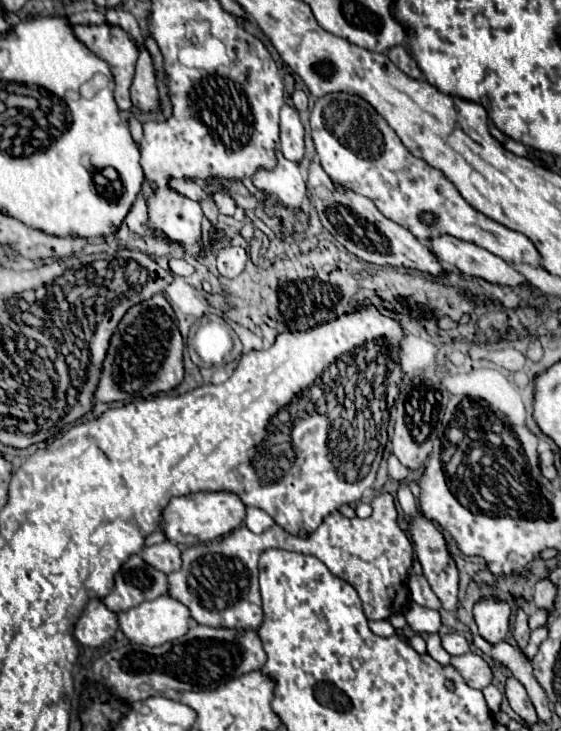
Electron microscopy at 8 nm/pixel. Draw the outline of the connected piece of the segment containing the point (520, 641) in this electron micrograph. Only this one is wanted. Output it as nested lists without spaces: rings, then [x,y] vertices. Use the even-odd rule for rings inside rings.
[[[523,596],[515,598],[517,618],[515,618],[515,624],[513,624],[513,638],[515,638],[515,642],[517,642],[517,646],[521,650],[525,650],[525,646],[529,644],[529,636],[531,636],[531,630],[529,630],[529,614],[525,614],[525,604],[527,604],[527,600]]]

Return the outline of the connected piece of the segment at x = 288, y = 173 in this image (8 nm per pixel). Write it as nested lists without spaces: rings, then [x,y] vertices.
[[[275,148],[275,168],[259,168],[251,178],[253,186],[263,194],[263,204],[271,208],[301,210],[307,196],[305,172],[297,162],[287,160],[279,148]]]

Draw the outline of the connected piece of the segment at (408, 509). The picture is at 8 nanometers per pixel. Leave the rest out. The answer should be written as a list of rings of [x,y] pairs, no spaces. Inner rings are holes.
[[[401,482],[401,486],[399,486],[397,500],[399,500],[399,504],[401,504],[401,508],[403,508],[405,516],[407,516],[407,518],[411,518],[411,516],[415,514],[417,506],[415,506],[415,496],[413,496],[413,492],[409,490],[409,486],[407,486],[405,482]]]

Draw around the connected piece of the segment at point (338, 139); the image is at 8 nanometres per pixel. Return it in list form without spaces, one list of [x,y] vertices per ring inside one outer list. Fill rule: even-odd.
[[[339,92],[319,98],[311,110],[311,136],[321,166],[335,184],[371,198],[383,216],[407,228],[417,240],[425,242],[431,236],[451,234],[501,256],[505,262],[539,266],[539,252],[525,234],[509,230],[471,208],[453,182],[425,160],[415,158],[385,118],[361,96]],[[423,214],[431,214],[433,220],[425,222]]]

